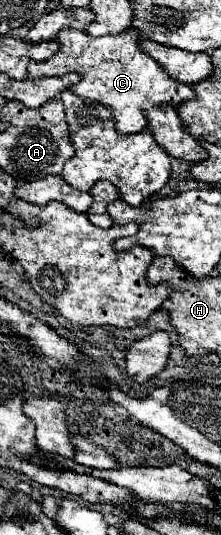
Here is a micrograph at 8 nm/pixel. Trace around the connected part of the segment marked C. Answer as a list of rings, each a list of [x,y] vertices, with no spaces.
[[[65,27],[63,31],[59,31],[57,41],[61,47],[51,59],[27,65],[29,77],[65,75],[67,71],[77,71],[81,75],[81,81],[71,89],[85,99],[111,107],[117,131],[123,135],[143,131],[147,127],[145,113],[151,107],[159,105],[175,107],[195,97],[191,85],[171,79],[171,75],[167,75],[167,71],[163,71],[163,67],[159,67],[159,63],[155,63],[155,59],[151,59],[139,47],[139,33],[133,29],[127,29],[119,35],[91,37],[87,35],[87,31],[75,31],[71,27]]]

